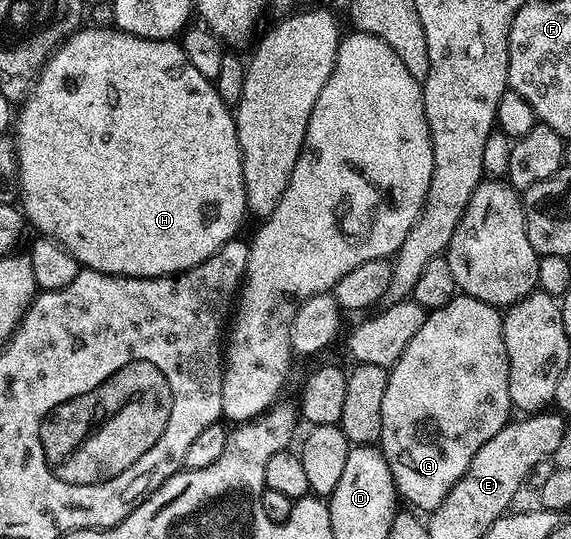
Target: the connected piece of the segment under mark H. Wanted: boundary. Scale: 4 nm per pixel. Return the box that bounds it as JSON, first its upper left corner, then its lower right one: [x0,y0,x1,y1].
[17,28,248,277]

